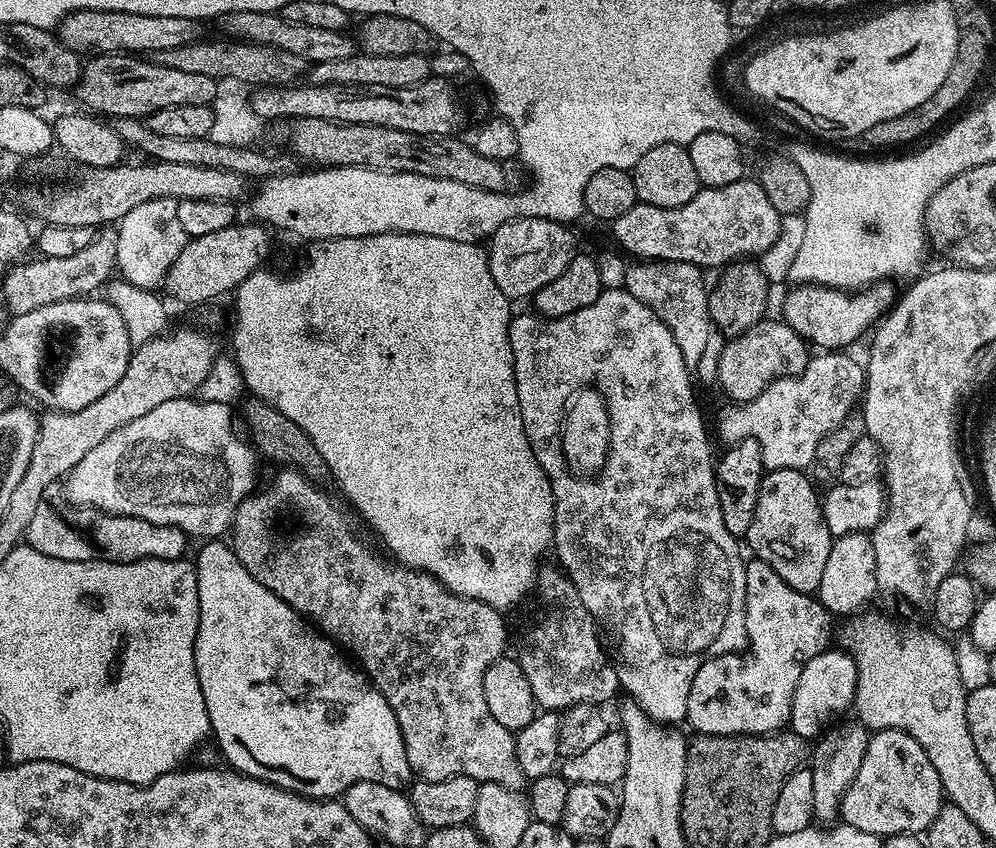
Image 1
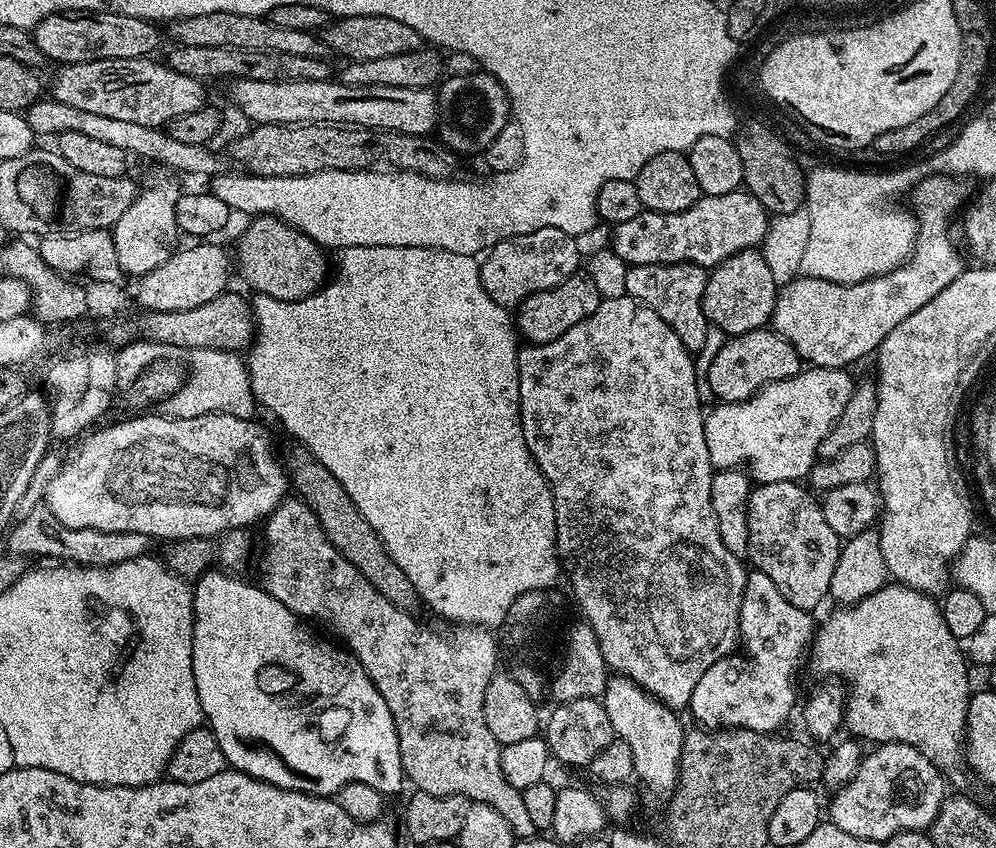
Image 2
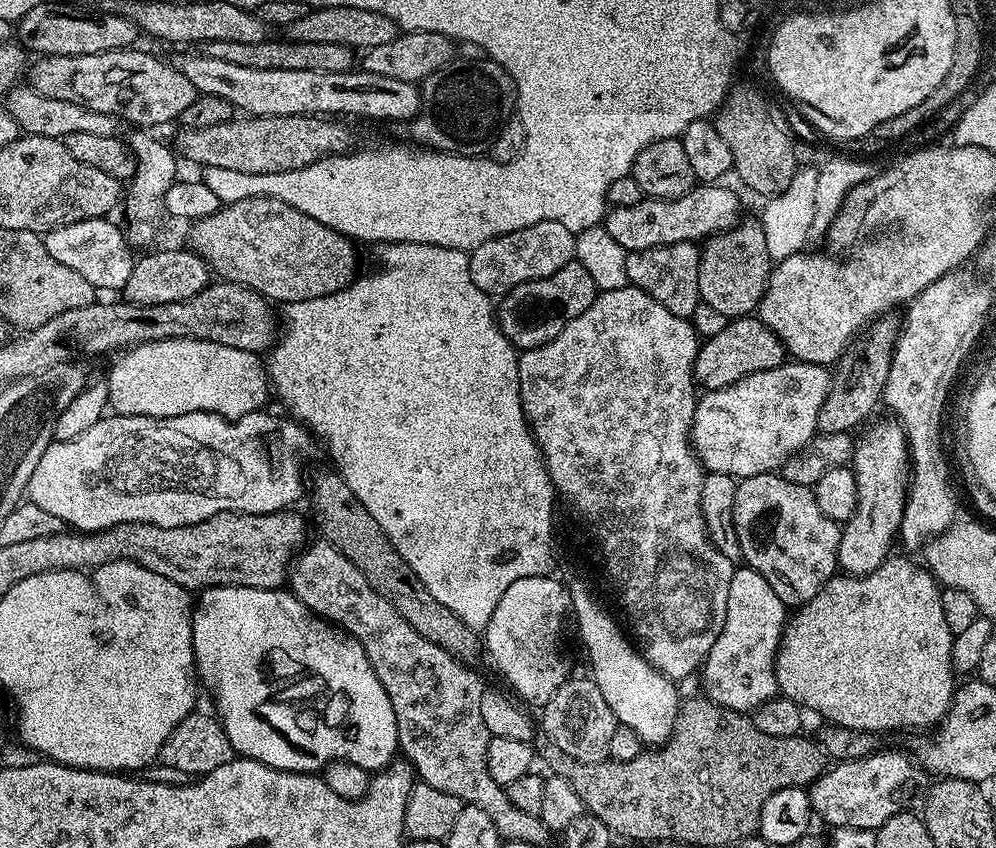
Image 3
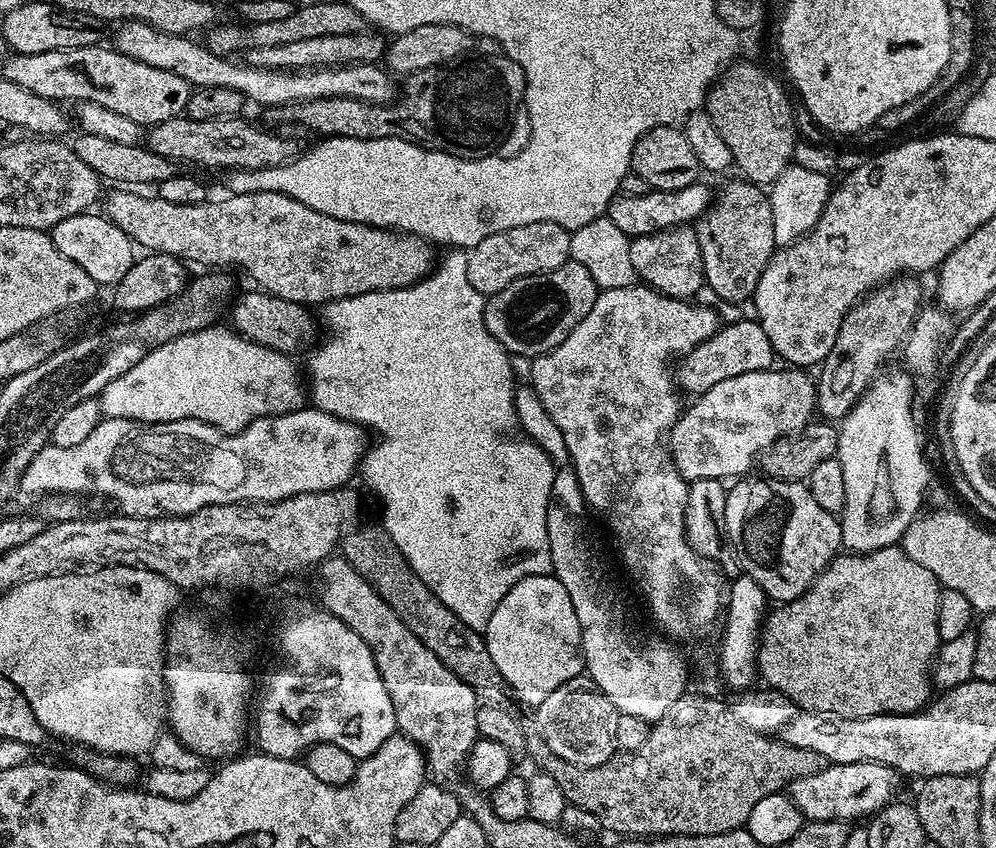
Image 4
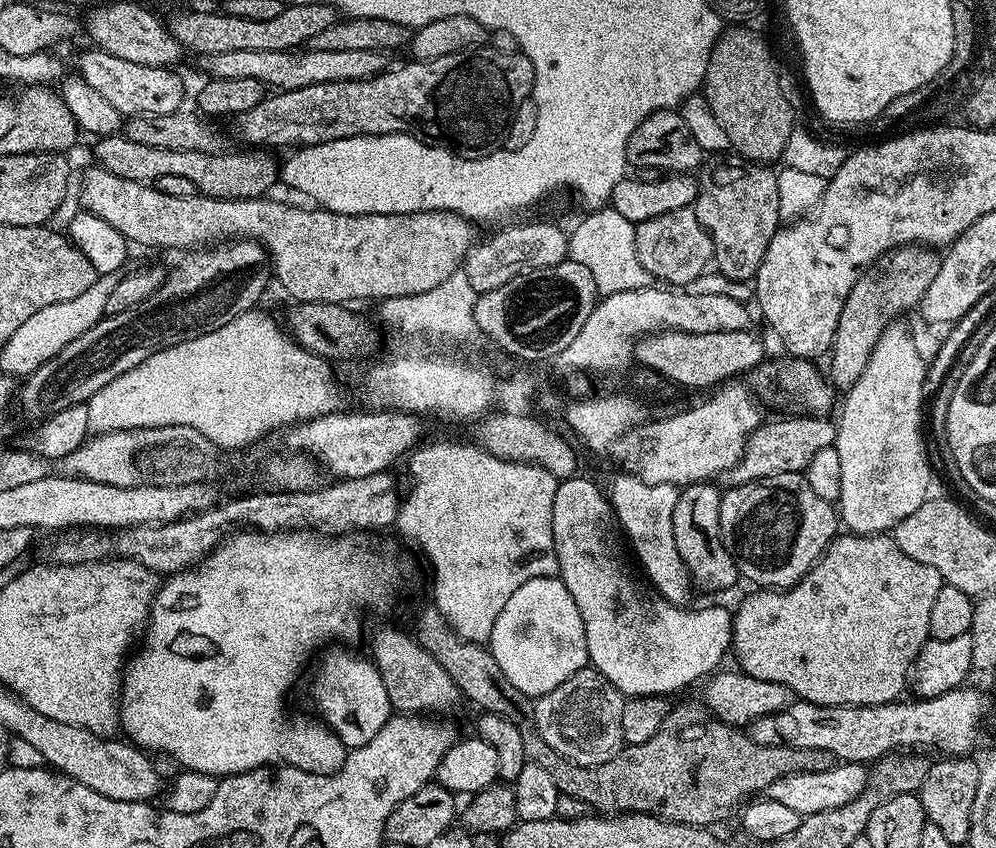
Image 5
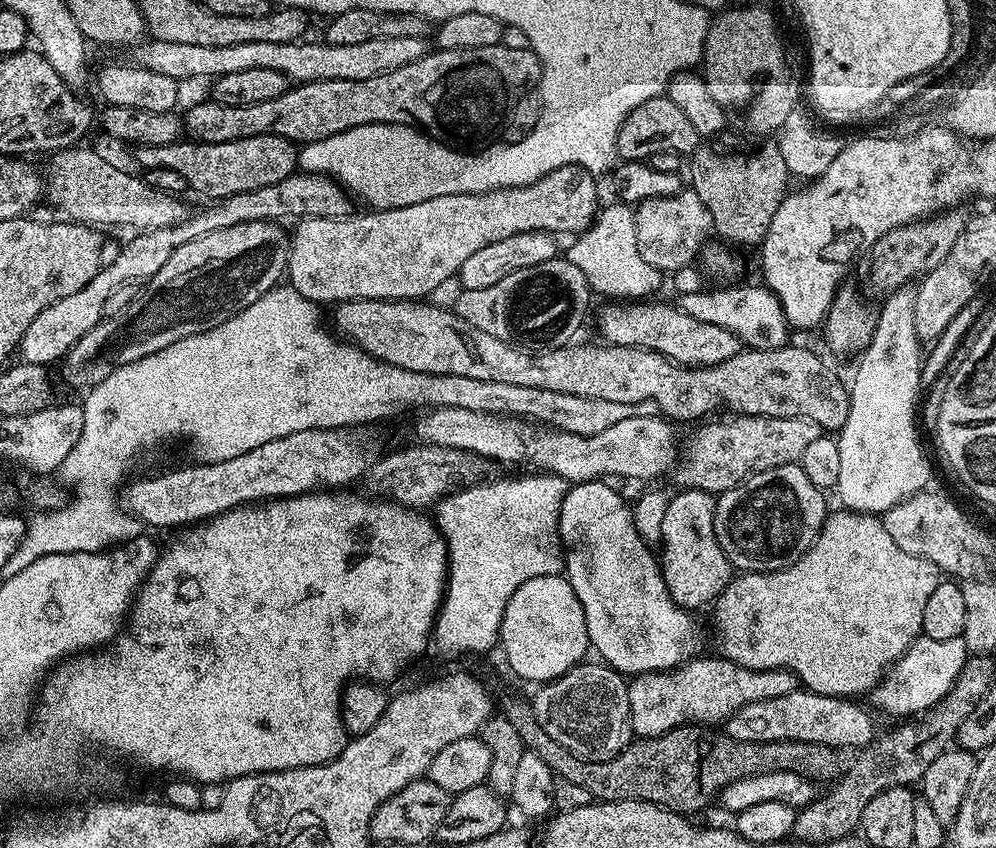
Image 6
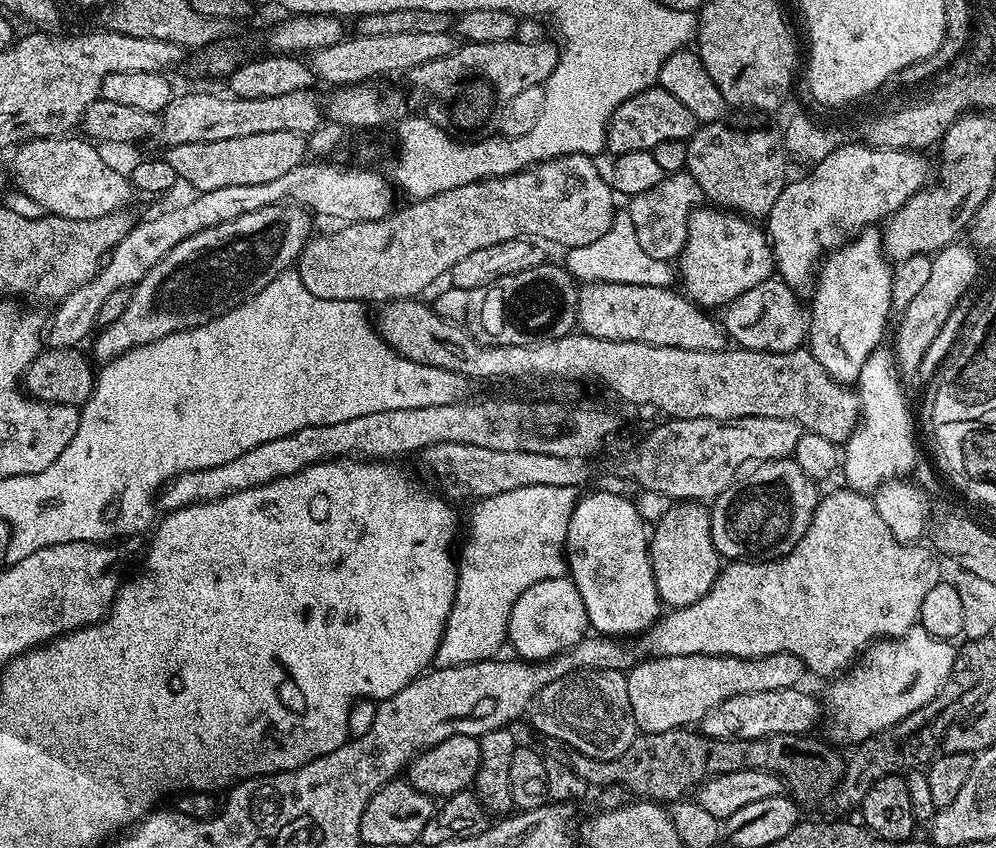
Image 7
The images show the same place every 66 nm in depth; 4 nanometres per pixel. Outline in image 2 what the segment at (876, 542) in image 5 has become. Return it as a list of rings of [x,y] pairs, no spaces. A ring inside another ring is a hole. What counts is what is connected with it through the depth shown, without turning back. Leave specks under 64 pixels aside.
[[[888,582],[883,588],[856,602],[854,606],[837,607],[837,612],[830,613],[821,624],[819,621],[810,645],[810,660],[812,656],[812,668],[820,675],[820,678],[835,678],[846,685],[843,727],[847,730],[849,728],[853,732],[849,732],[853,737],[859,738],[861,741],[873,740],[871,743],[876,746],[881,744],[909,744],[914,746],[951,783],[953,780],[956,784],[964,784],[969,776],[966,771],[966,729],[970,699],[970,691],[968,692],[968,668],[970,669],[970,664],[966,659],[965,649],[958,643],[956,636],[950,634],[950,626],[946,626],[946,618],[940,613],[940,604],[932,600],[935,599],[927,592],[907,588],[904,584]]]

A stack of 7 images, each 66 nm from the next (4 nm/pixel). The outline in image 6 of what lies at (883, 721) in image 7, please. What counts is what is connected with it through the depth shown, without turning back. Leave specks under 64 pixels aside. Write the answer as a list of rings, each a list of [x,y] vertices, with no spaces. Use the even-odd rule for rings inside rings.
[[[921,635],[900,655],[899,660],[885,672],[884,679],[872,689],[870,699],[872,699],[873,705],[871,704],[871,707],[877,713],[885,712],[888,716],[902,716],[898,718],[919,717],[921,714],[935,708],[940,703],[941,698],[955,686],[956,679],[962,674],[962,666],[968,661],[969,655],[963,636],[939,640],[938,638]]]

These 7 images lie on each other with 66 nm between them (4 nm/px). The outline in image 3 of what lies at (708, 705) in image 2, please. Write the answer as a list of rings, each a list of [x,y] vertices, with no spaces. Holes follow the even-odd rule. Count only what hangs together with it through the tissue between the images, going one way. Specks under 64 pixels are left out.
[[[740,566],[732,573],[730,598],[726,602],[726,622],[718,642],[702,665],[704,672],[704,692],[707,699],[718,706],[729,708],[741,714],[755,713],[766,701],[777,695],[776,652],[780,639],[784,637],[789,609],[770,590],[770,582],[758,574],[758,570]]]

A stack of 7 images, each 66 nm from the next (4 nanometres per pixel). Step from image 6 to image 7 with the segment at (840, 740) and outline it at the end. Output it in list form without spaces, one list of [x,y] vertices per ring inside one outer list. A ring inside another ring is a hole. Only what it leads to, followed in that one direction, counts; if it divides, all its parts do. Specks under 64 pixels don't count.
[[[803,687],[758,690],[758,694],[734,694],[706,714],[698,725],[703,736],[719,740],[761,740],[767,736],[802,736],[822,720],[822,704]]]

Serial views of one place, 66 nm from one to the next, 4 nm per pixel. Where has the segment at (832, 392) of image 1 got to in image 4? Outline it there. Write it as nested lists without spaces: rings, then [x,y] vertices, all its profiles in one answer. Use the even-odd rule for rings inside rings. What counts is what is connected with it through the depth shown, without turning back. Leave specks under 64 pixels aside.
[[[799,366],[789,367],[788,372],[765,370],[763,372],[747,372],[734,378],[726,378],[718,382],[718,386],[710,386],[710,390],[699,393],[692,405],[685,407],[672,427],[670,455],[672,463],[680,471],[685,480],[722,480],[740,478],[751,473],[752,459],[759,457],[776,440],[791,436],[800,431],[813,419],[816,412],[816,384],[808,377],[809,373]]]

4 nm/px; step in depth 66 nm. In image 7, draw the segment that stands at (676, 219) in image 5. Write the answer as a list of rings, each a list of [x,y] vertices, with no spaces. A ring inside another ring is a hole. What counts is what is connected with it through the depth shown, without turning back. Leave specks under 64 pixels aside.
[[[686,170],[665,175],[658,186],[627,201],[626,211],[633,222],[638,246],[654,259],[675,261],[688,240],[688,220],[701,203],[702,193],[698,182]],[[700,200],[700,201],[699,201]]]

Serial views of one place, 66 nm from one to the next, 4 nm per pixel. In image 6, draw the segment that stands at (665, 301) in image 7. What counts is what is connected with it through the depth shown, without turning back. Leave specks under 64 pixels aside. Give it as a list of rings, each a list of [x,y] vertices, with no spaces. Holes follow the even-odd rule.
[[[612,302],[600,316],[600,326],[608,344],[617,344],[627,348],[649,348],[667,356],[674,364],[682,364],[686,368],[709,368],[718,366],[718,362],[726,362],[741,351],[740,339],[730,330],[722,326],[714,326],[710,322],[698,322],[690,318],[675,303],[648,304],[636,302],[626,308],[619,308],[619,303]]]

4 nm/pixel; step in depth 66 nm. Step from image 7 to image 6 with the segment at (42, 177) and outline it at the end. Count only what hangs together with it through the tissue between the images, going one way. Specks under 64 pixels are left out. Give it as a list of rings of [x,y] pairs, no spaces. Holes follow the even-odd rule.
[[[73,146],[51,153],[48,172],[46,168],[47,199],[52,199],[69,221],[89,226],[121,224],[131,230],[147,230],[174,226],[185,220],[186,211],[179,195],[150,187],[147,179],[139,180],[115,168],[106,157],[84,147]]]

